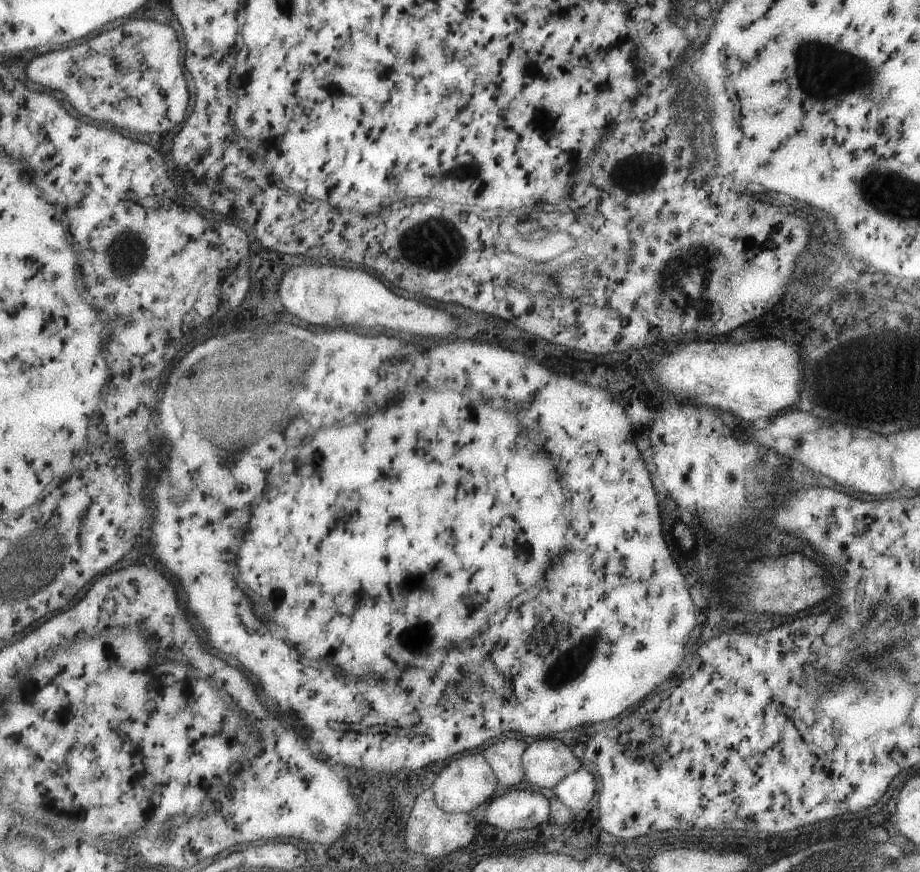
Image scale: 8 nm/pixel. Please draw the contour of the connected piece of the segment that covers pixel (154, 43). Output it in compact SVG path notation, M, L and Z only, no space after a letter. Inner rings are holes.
M132 20L82 46L40 56L28 72L32 80L66 92L82 114L132 132L168 132L188 120L192 94L182 66L182 44L178 32L158 20Z

